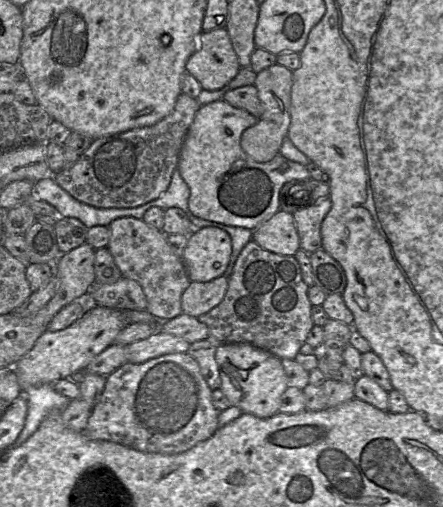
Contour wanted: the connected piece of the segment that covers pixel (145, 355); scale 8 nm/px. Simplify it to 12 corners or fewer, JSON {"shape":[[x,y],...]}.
{"shape":[[157,331],[125,347],[127,363],[187,353],[190,343]]}

